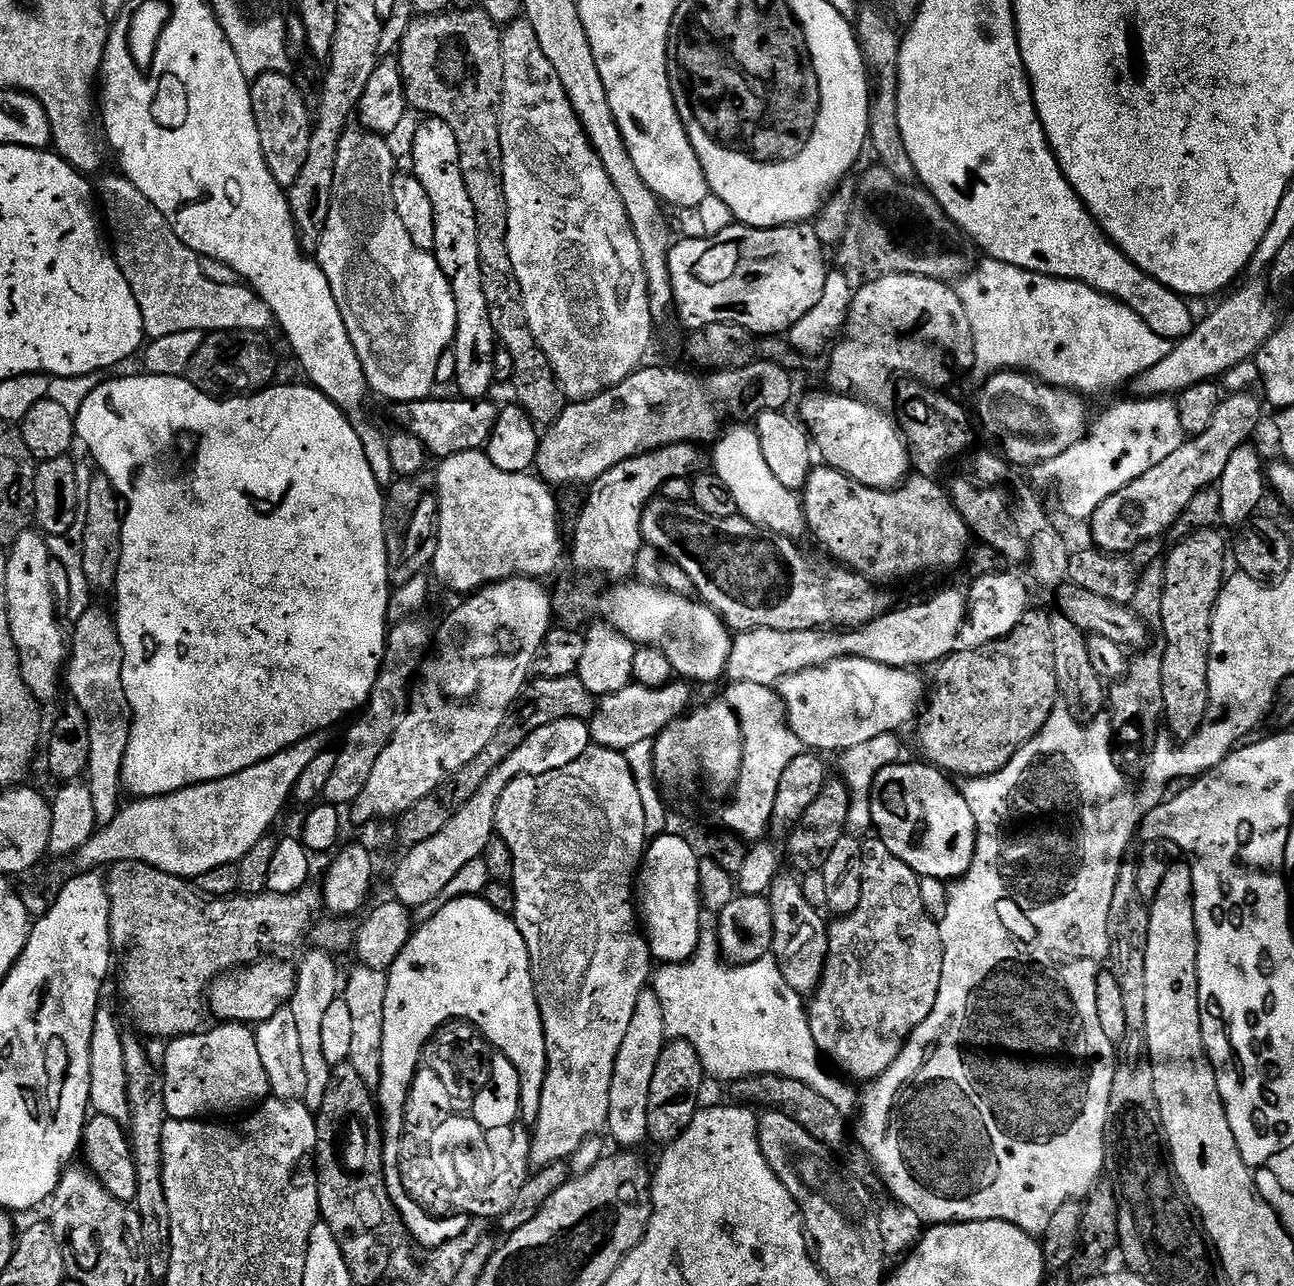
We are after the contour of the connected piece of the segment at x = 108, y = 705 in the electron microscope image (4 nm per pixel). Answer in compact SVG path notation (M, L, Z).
M92 604L78 620L70 636L65 683L74 696L73 703L83 710L90 735L88 785L94 803L95 820L99 827L109 825L121 806L121 770L125 752L131 744L131 719L128 699L122 682L124 651L117 634L113 615L98 604Z

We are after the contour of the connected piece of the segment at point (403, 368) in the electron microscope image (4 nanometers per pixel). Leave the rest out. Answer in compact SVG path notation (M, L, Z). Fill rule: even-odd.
M349 127L338 142L330 218L326 222L326 230L322 234L320 247L316 249L314 256L319 263L320 269L326 274L326 282L330 282L330 290L338 302L338 310L342 314L344 325L350 334L350 342L354 342L354 350L358 350L358 358L362 362L362 370L368 379L369 389L375 395L377 392L378 395L385 396L386 399L392 400L391 402L396 404L409 404L415 400L427 400L433 395L432 388L437 387L435 374L438 369L438 360L445 351L453 347L456 338L458 306L454 306L454 290L450 286L446 274L442 274L435 255L426 250L418 250L418 246L414 246L410 234L406 234L406 230L402 227L402 222L398 218L398 210L394 210L394 178L398 174L398 168L396 168L396 156L392 153L391 146L384 141L387 139L367 127L355 127Z

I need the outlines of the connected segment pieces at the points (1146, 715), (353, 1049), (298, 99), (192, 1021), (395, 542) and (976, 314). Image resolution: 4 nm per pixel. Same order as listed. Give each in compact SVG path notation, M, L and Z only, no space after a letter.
M1140 650L1131 657L1128 672L1122 680L1113 683L1106 696L1106 704L1112 707L1110 723L1115 735L1147 749L1155 741L1162 728L1164 703L1162 702L1162 666L1164 657L1159 651Z
M356 966L352 973L347 973L346 983L342 988L342 999L351 1011L353 1033L351 1034L350 1054L347 1063L358 1070L362 1082L376 1090L381 1087L384 1078L384 1019L386 1018L386 990L388 973L383 968Z
M267 72L251 81L252 109L258 126L258 138L262 142L262 154L270 174L287 190L302 174L306 154L310 151L310 138L314 127L314 116L305 104L301 89L295 79L284 72Z
M127 860L121 864L111 865L106 872L108 885L108 897L110 898L110 934L112 935L113 949L118 953L118 972L120 968L120 992L124 995L124 1008L128 1016L141 1028L139 1031L145 1037L160 1037L165 1041L171 1041L178 1036L190 1036L193 1032L201 1031L206 1016L206 993L213 980L218 976L225 975L229 970L239 970L247 965L255 964L261 958L271 957L279 948L288 948L296 944L308 932L308 927L316 920L316 915L324 908L324 889L319 883L309 882L302 886L294 894L274 894L265 892L258 896L246 896L235 894L231 896L207 896L197 889L195 883L189 882L183 876L175 876L169 872L158 870L149 864Z
M431 471L401 477L387 489L383 528L388 581L393 587L406 585L415 576L423 576L431 569L432 559L438 550L440 529L440 499L436 493L436 478Z
M981 259L975 270L959 281L958 293L973 328L975 371L981 372L984 378L995 372L1019 370L1055 388L1075 390L1091 398L1099 392L1112 392L1127 380L1128 383L1135 381L1146 370L1158 366L1174 347L1173 341L1154 334L1134 310L1113 296L1102 294L1078 280L1060 280L1057 276L1027 272L1006 262Z

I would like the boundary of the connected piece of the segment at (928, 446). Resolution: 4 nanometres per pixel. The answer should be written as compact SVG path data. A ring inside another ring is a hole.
M904 382L896 392L896 404L900 407L898 427L908 445L910 464L921 476L939 477L939 472L951 460L956 460L972 444L972 420L968 412L956 400L943 391L919 382Z

